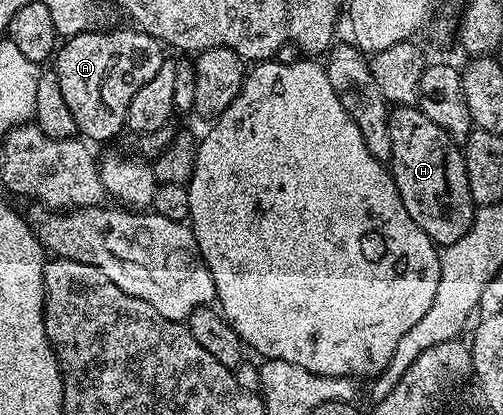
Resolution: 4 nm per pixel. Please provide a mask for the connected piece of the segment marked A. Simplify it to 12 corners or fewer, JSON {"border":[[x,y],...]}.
{"border":[[139,30],[79,32],[54,56],[89,141],[125,131],[166,58]]}

